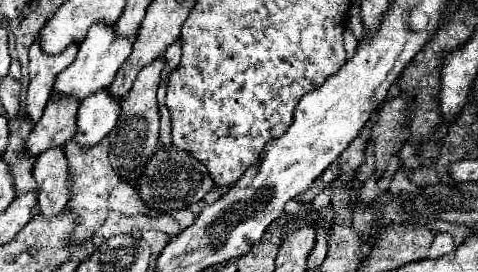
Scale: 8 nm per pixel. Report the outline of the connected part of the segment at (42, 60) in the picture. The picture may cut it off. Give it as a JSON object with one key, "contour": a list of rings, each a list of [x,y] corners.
{"contour":[[[39,38],[29,48],[29,92],[27,92],[27,116],[37,122],[43,114],[45,104],[53,94],[53,82],[57,76],[75,60],[77,44],[67,46],[61,54],[43,52]]]}

